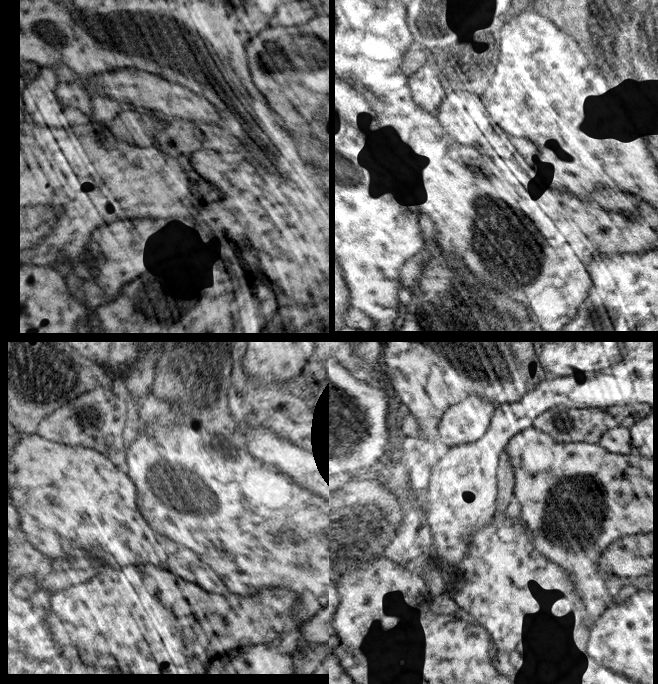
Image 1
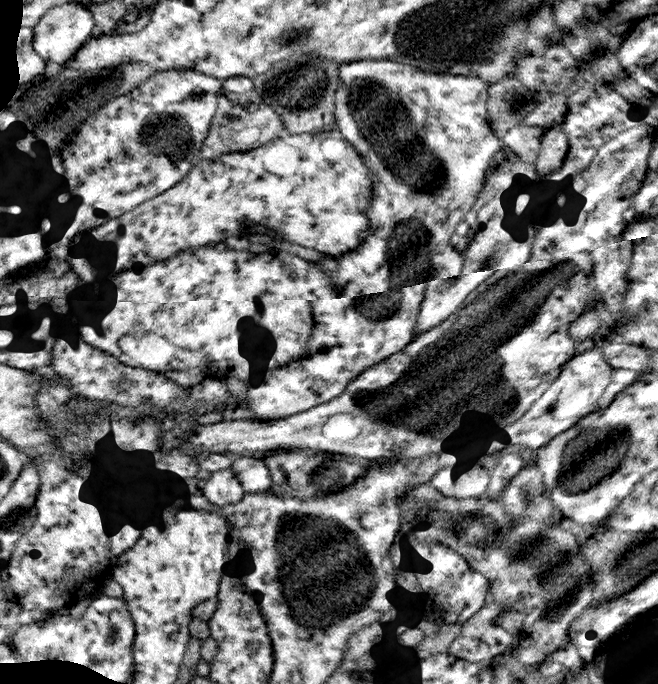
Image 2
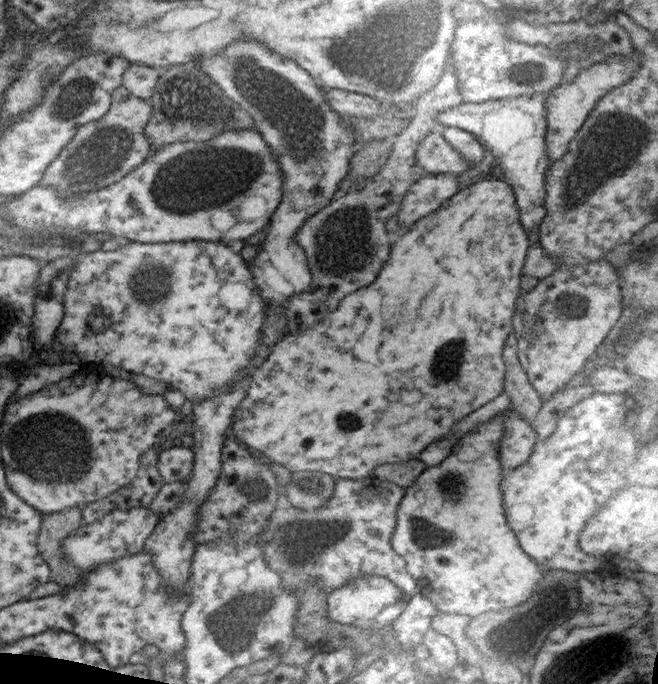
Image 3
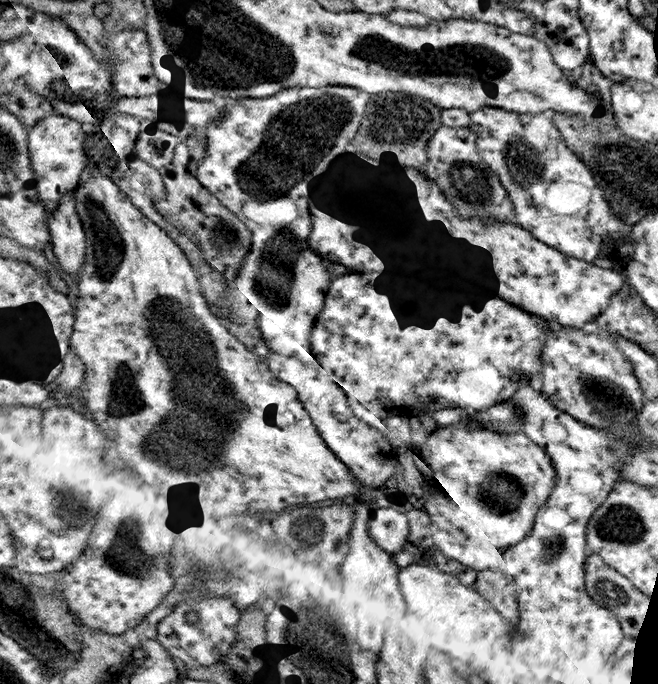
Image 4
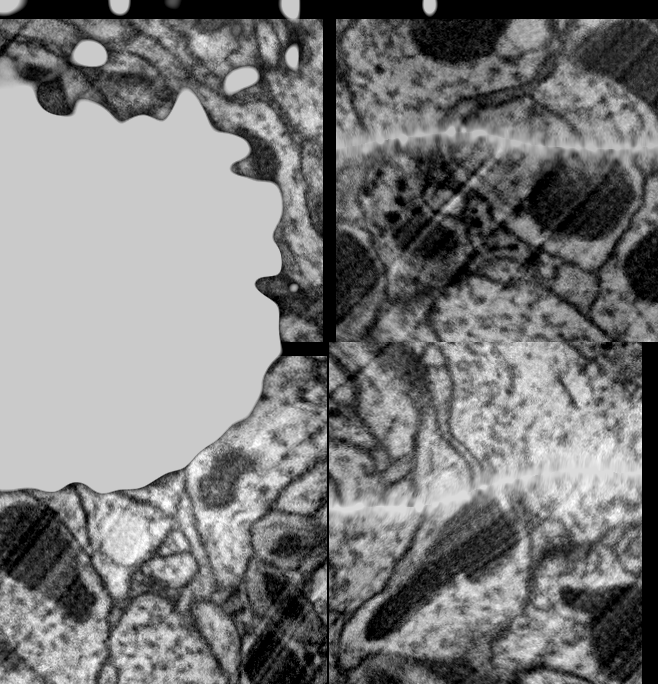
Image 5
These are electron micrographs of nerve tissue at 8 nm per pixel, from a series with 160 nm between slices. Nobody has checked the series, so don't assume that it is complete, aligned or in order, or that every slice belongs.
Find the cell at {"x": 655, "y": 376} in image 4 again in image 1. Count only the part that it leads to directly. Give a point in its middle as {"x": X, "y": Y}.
{"x": 291, "y": 66}

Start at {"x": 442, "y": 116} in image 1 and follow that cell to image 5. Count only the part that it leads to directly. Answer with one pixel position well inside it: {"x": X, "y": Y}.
{"x": 178, "y": 570}

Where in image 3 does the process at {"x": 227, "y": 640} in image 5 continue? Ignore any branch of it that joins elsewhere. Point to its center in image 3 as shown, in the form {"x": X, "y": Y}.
{"x": 426, "y": 193}

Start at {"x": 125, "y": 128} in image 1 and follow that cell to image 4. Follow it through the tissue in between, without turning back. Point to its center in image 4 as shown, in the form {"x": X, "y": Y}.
{"x": 499, "y": 590}

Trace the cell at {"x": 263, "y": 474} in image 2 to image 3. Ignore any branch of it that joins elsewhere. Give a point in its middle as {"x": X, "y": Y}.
{"x": 176, "y": 464}

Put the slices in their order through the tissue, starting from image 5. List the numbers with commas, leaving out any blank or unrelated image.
5, 3, 4, 2, 1

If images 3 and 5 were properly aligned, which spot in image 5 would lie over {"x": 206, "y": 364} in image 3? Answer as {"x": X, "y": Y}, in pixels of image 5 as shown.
{"x": 392, "y": 95}

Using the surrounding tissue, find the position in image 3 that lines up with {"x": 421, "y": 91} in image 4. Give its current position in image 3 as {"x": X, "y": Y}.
{"x": 177, "y": 56}

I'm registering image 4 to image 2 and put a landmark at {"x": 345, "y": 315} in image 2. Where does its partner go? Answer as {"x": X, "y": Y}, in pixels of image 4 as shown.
{"x": 294, "y": 320}

